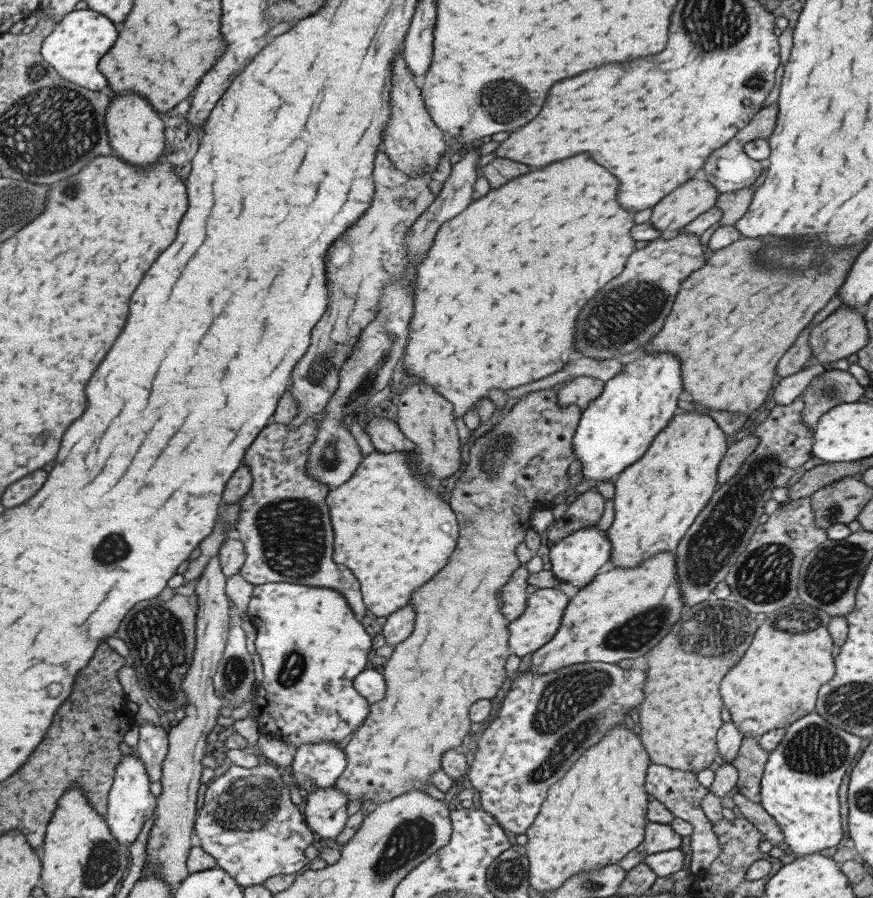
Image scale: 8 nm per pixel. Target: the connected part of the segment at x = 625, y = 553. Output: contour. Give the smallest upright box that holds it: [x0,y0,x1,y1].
[607,410,728,568]

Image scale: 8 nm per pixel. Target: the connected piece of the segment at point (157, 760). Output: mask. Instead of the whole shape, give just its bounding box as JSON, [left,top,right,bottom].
[135,723,169,782]

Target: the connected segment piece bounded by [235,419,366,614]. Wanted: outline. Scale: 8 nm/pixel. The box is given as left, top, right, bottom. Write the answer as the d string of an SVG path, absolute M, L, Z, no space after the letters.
M308 419L300 426L291 426L291 423L280 424L270 422L254 444L248 448L244 456L244 464L250 467L253 476L253 485L241 499L241 511L235 528L235 538L243 545L246 558L240 574L253 585L266 584L267 582L288 581L290 584L303 584L313 587L336 588L350 604L356 614L364 614L364 602L360 594L358 580L346 566L338 566L332 560L332 534L331 516L326 496L332 489L319 480L314 480L307 475L305 468L309 459L309 446L316 438L318 421Z

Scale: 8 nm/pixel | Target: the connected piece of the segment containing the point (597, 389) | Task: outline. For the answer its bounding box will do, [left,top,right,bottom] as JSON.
[558,377,605,412]

